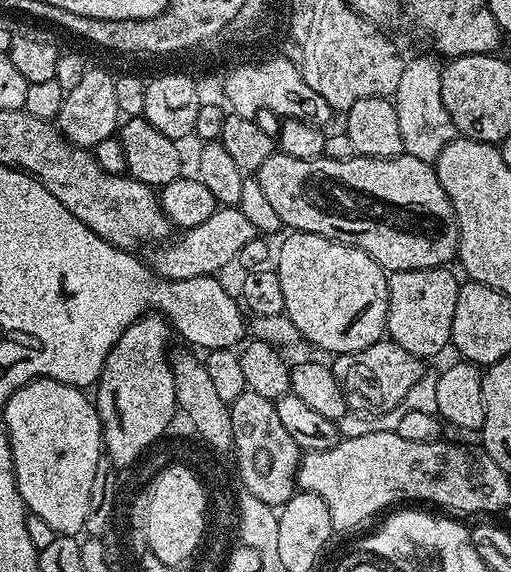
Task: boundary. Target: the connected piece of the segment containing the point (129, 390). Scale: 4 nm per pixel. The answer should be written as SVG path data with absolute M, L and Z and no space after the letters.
M149 312L140 318L122 336L118 336L118 344L110 348L110 356L106 356L105 368L108 369L108 426L106 428L122 428L122 412L136 412L138 404L177 404L174 390L174 376L170 355L168 356L168 334L170 323L167 318L156 312Z

